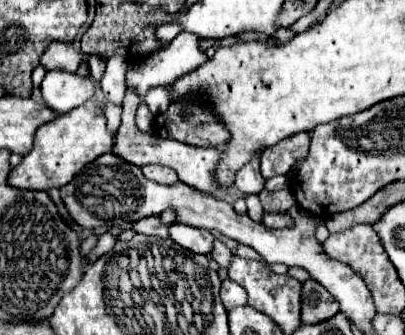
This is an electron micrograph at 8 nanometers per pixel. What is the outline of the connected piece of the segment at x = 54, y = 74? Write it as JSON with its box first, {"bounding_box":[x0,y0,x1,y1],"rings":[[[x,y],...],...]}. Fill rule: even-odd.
{"bounding_box":[41,71,95,115],"rings":[[[47,71],[41,83],[43,103],[59,115],[83,105],[85,99],[93,97],[93,91],[95,85],[91,79],[65,71]]]}

